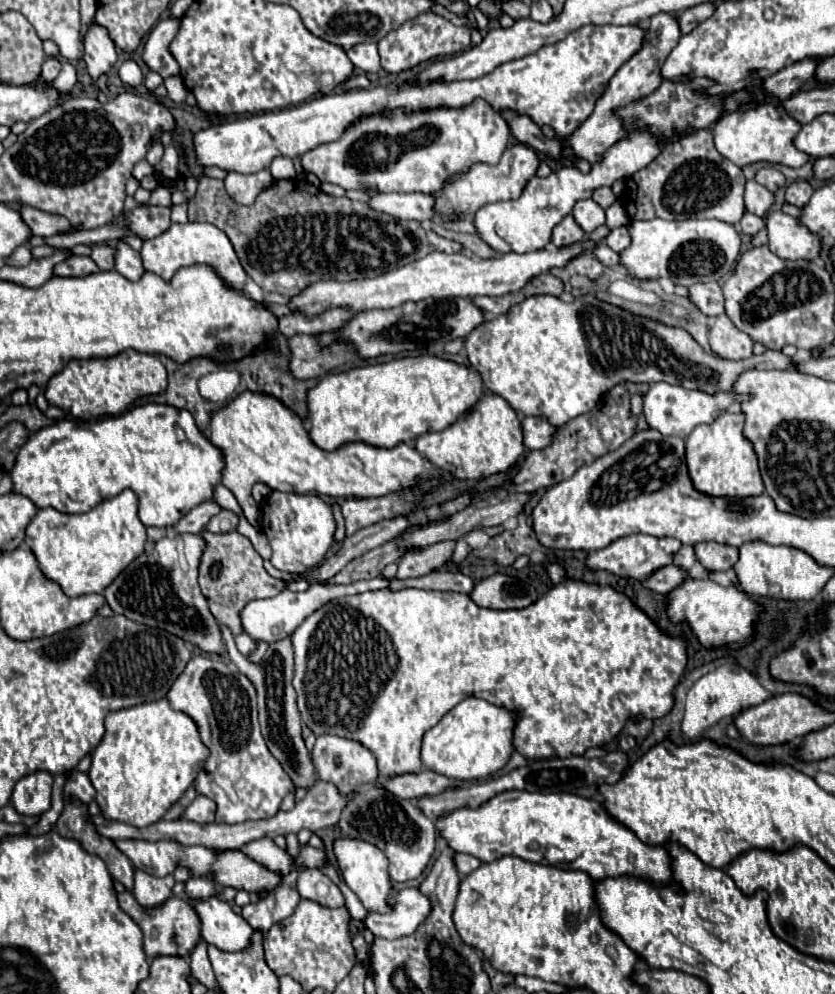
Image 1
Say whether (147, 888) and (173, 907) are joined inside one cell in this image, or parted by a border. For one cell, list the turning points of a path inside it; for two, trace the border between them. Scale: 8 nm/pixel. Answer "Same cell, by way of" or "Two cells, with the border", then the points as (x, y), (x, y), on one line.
Two cells, with the border (132, 892), (135, 899), (143, 907), (148, 908), (160, 905), (165, 899), (171, 897), (172, 894)

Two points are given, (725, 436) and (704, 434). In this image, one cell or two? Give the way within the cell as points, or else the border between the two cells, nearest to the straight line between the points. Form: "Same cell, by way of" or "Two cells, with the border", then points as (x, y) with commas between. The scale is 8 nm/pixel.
Same cell, by way of (713, 442)

